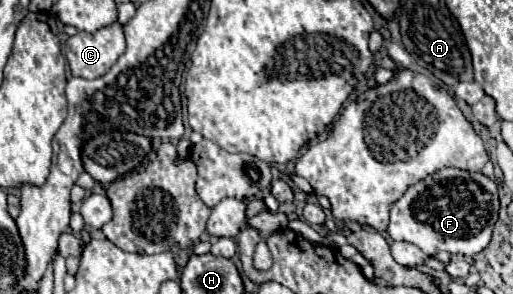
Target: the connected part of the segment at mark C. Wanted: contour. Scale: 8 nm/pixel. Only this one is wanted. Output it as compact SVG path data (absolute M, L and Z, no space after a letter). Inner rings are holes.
M115 22L93 34L77 32L67 40L65 46L73 76L99 78L125 52L125 36L121 24Z

